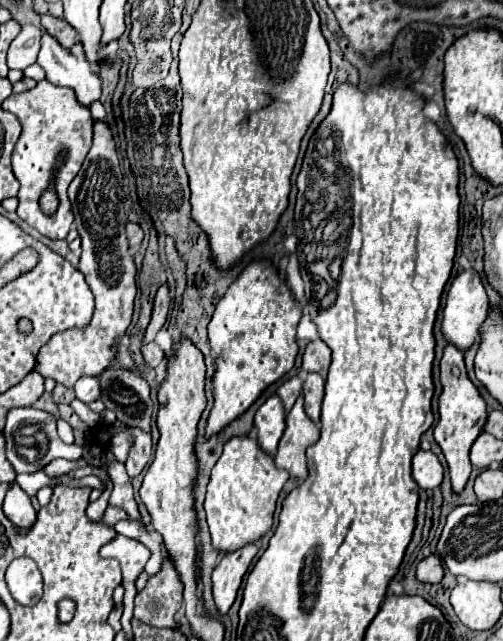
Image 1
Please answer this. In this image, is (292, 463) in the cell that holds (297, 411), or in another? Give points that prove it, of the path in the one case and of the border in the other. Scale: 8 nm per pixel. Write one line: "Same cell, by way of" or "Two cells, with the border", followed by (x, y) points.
Same cell, by way of (296, 437)

